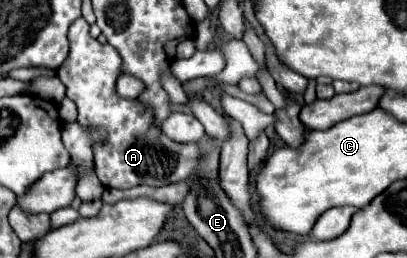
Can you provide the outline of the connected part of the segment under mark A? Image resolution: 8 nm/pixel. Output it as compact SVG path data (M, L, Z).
M80 17L72 23L68 31L70 55L66 63L58 69L60 81L66 85L66 97L72 99L78 107L80 125L98 125L106 129L106 143L98 143L94 149L96 175L100 183L108 189L130 189L136 185L154 185L162 187L168 183L178 183L188 179L202 149L198 143L178 145L172 143L154 123L152 111L138 103L136 99L124 99L116 95L116 79L120 77L120 55L110 45L100 45L88 33L90 25Z

